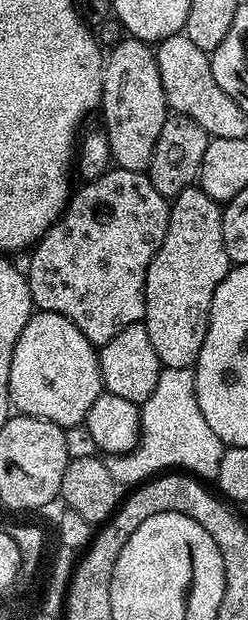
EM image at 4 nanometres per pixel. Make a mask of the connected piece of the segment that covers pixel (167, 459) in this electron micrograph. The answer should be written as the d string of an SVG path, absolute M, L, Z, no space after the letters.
M164 368L156 380L156 392L141 403L140 413L142 434L138 437L137 446L128 454L115 454L105 459L108 472L116 476L121 486L133 488L175 468L202 480L217 479L224 443L216 432L212 432L208 420L204 420L204 412L200 412L193 369Z

